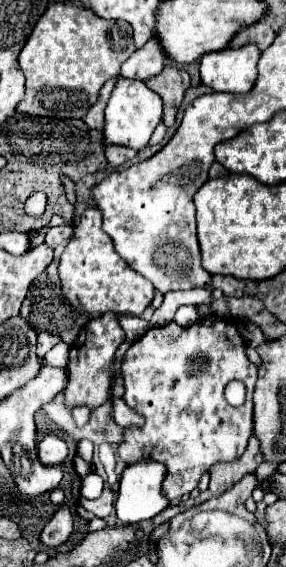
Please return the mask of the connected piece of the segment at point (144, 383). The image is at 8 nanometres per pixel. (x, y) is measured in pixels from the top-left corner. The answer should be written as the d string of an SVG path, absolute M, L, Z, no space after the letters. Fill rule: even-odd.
M208 315L198 319L190 327L176 325L174 321L162 327L152 327L144 337L140 337L126 351L122 359L122 379L126 405L144 417L142 427L126 427L124 439L118 443L118 455L124 463L136 461L158 461L166 463L166 477L162 481L162 493L168 499L184 499L192 489L198 487L198 481L204 473L210 471L216 463L232 463L246 451L248 439L252 435L252 415L254 415L254 387L258 379L258 369L246 359L246 341L238 335L238 327L232 319L218 315ZM230 381L242 381L246 385L246 401L240 407L228 405L224 399L224 387Z

